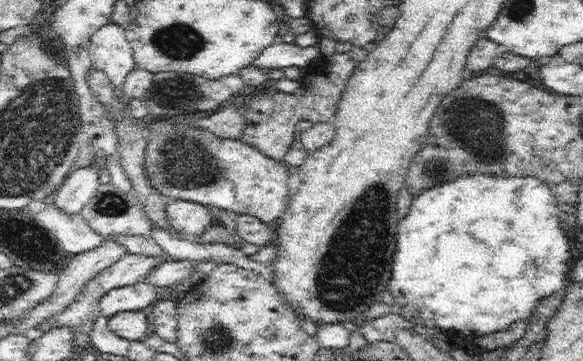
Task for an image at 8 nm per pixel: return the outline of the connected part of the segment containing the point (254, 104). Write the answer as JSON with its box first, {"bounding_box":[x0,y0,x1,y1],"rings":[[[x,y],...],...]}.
{"bounding_box":[240,51,358,161],"rings":[[[352,51],[335,52],[333,58],[323,59],[321,57],[319,61],[310,65],[314,73],[314,81],[311,86],[301,84],[301,95],[287,95],[276,90],[275,93],[261,93],[255,96],[249,101],[249,105],[243,105],[240,109],[246,121],[242,140],[257,147],[263,154],[283,161],[285,153],[291,150],[299,120],[307,119],[312,124],[327,123],[333,120],[338,111],[342,92],[358,63],[358,57]]]}

